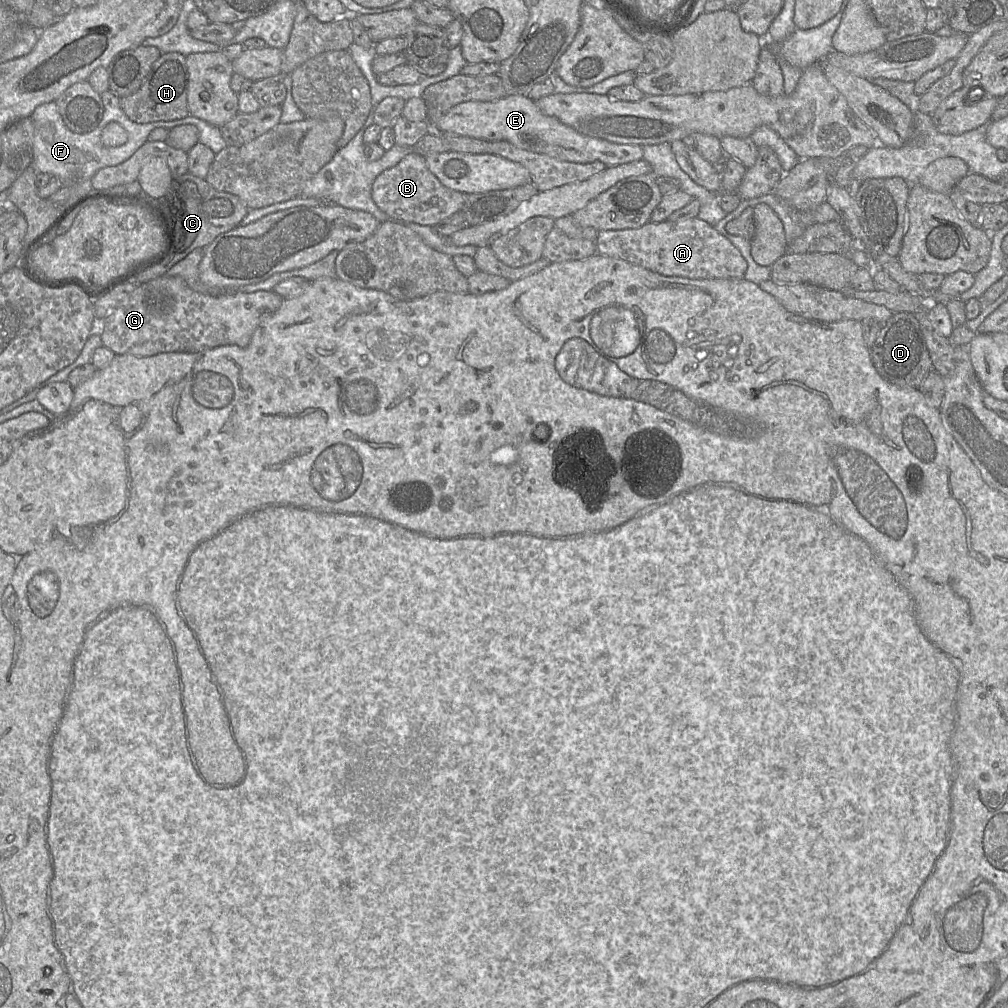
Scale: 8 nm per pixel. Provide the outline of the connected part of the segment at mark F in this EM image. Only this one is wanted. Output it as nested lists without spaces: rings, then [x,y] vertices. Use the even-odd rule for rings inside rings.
[[[110,90],[101,93],[100,97],[104,105],[103,118],[98,127],[89,133],[78,134],[72,132],[65,125],[55,101],[37,106],[30,116],[34,123],[33,159],[31,166],[36,173],[47,173],[58,178],[61,185],[70,190],[70,196],[66,205],[52,223],[79,200],[89,194],[93,194],[92,178],[98,170],[119,165],[129,159],[147,141],[148,135],[156,128],[171,130],[176,126],[191,124],[196,126],[199,131],[199,142],[208,146],[215,154],[227,146],[220,128],[192,115],[172,121],[140,124],[127,117],[120,106],[120,98]],[[110,122],[120,124],[127,131],[128,139],[122,146],[106,147],[101,143],[102,130]]]

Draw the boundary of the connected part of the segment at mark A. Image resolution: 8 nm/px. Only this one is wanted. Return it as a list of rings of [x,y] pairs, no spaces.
[[[696,218],[682,221],[666,220],[659,223],[648,221],[638,229],[602,230],[597,233],[597,254],[618,258],[665,276],[689,279],[742,279],[748,263],[731,241],[720,234],[714,226]]]

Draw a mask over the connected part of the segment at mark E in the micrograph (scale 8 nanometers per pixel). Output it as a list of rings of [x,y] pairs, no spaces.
[[[507,95],[495,101],[467,101],[452,107],[436,124],[439,133],[454,133],[487,141],[508,141],[516,147],[575,163],[603,162],[607,167],[643,158],[642,146],[617,144],[579,133],[558,118],[544,114],[524,95]]]

